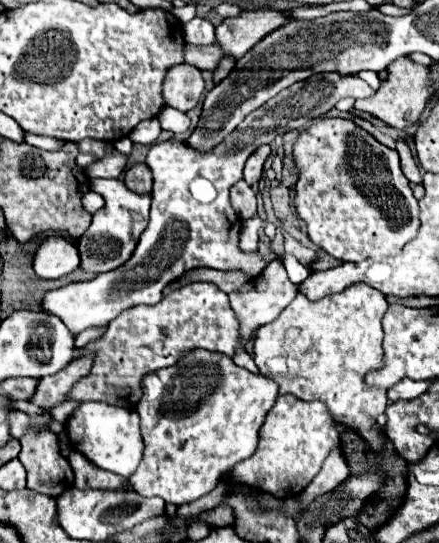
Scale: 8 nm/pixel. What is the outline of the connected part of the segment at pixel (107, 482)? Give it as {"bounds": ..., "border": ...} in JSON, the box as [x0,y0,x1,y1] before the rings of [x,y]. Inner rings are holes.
{"bounds":[67,449,127,489],"border":[[[73,449],[67,459],[75,471],[77,489],[127,489],[127,479],[93,465],[79,451]]]}

